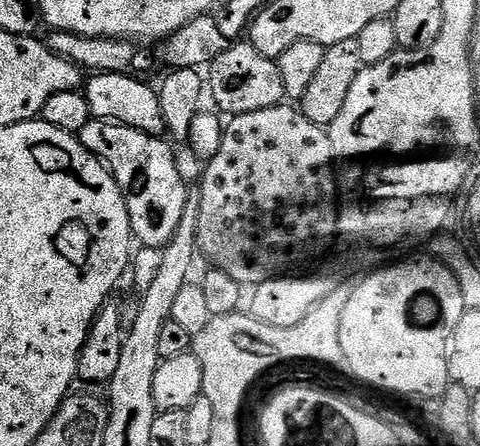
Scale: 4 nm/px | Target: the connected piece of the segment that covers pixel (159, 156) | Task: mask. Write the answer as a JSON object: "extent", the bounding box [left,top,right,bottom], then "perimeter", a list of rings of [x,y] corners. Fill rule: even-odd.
{"extent":[76,118,188,247],"perimeter":[[[94,118],[76,135],[92,153],[98,155],[113,174],[128,208],[130,232],[138,238],[143,247],[163,247],[172,240],[176,224],[184,214],[184,204],[188,197],[182,170],[174,159],[174,150],[166,143],[165,137],[153,138],[131,126],[119,122],[108,122],[104,118]]]}

